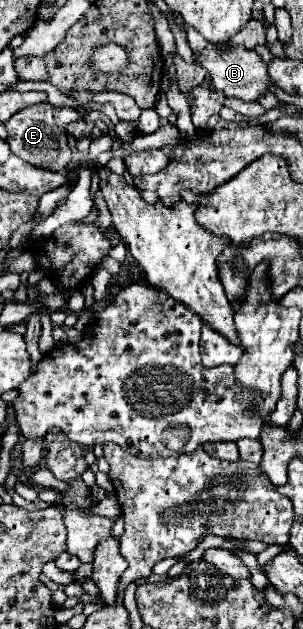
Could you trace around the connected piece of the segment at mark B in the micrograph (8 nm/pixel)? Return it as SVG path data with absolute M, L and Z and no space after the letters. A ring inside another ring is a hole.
M231 46L229 52L217 52L217 50L201 50L195 54L195 60L199 66L203 66L211 74L211 86L219 92L223 92L227 98L235 96L241 100L259 100L263 94L271 92L273 80L267 72L267 64L261 60L261 56L253 50Z

